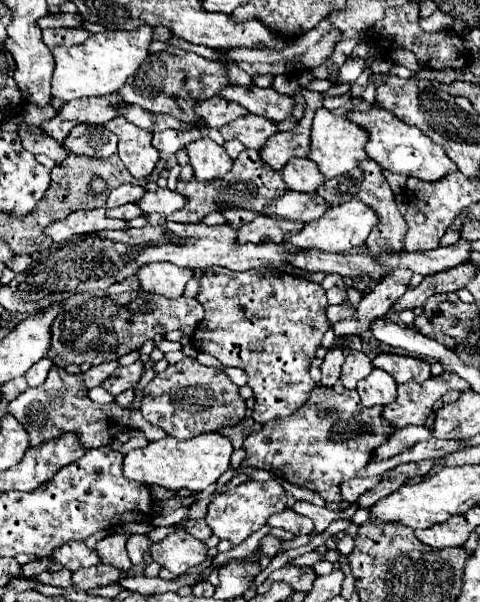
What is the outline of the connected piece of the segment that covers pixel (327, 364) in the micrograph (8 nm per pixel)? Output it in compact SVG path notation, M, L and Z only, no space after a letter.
M340 347L328 349L324 363L322 363L322 385L332 387L340 379L340 367L344 363L344 351Z

